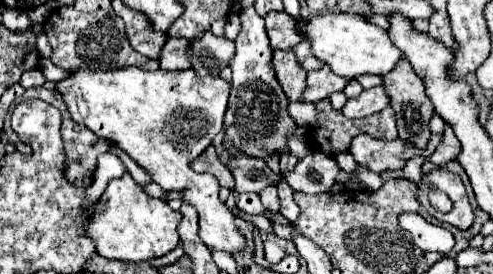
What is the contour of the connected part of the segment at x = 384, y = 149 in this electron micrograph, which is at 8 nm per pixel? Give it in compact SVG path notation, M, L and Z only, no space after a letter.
M360 134L352 140L350 154L360 166L376 174L382 174L382 172L402 170L406 166L406 160L414 156L422 156L424 160L428 160L440 142L442 142L442 134L432 134L430 146L426 146L426 150L418 150L418 146L410 146L410 142L402 142L400 138L388 142Z

